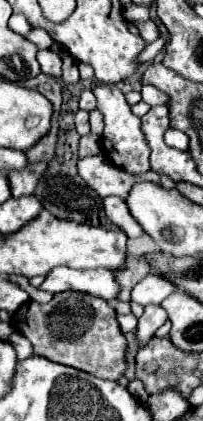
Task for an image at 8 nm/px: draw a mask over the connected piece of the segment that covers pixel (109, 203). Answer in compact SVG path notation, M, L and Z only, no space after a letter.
M109 196L103 200L103 208L105 208L105 214L107 218L117 224L129 238L137 238L143 234L143 228L138 224L137 220L129 214L129 208L127 204L117 198L117 196Z

